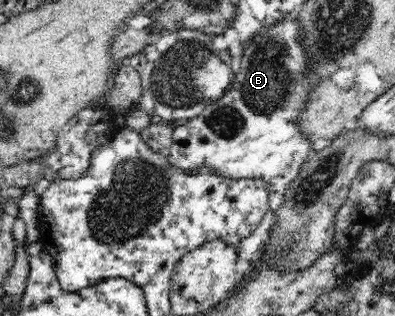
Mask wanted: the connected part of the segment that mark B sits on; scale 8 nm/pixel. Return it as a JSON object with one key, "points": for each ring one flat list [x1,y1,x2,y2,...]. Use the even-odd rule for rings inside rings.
{"points":[[285,16,250,40,225,94,209,103,196,118,173,124,172,144,167,152,167,162,186,173,208,166,216,175,234,180,262,179,268,187,272,211,282,206,288,186,298,177,312,149,297,122,307,106,314,75,308,70,302,41,298,41,302,29,296,17]]}

